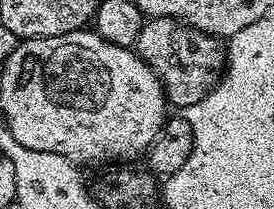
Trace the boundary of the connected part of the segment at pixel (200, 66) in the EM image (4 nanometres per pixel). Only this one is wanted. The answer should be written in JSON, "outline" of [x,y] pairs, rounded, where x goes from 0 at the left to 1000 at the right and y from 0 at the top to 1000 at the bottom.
{"outline":[[[555,81],[526,96],[485,220],[536,316],[580,368],[609,478],[628,507],[682,526],[693,502],[748,474],[763,435],[799,397],[821,311],[821,215],[810,191],[763,167],[672,100],[628,81]]]}

